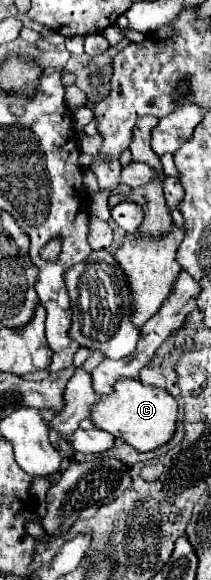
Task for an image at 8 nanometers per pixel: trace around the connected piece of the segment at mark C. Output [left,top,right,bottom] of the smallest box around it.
[90,378,178,452]

